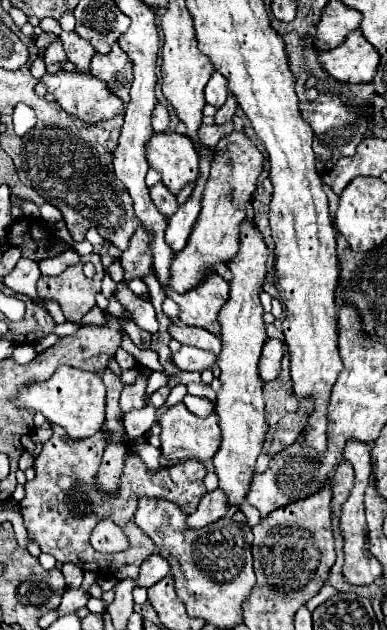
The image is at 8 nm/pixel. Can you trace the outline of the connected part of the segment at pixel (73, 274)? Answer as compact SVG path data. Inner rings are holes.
M99 254L83 256L75 266L69 266L61 276L55 278L39 278L37 292L41 298L49 298L59 302L65 318L69 322L79 322L93 306L95 306L95 294L101 290L101 280L105 276L105 268L101 266ZM93 262L97 272L93 278L87 278L83 274L83 264Z

